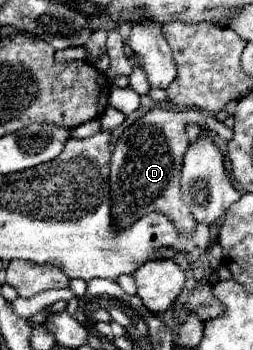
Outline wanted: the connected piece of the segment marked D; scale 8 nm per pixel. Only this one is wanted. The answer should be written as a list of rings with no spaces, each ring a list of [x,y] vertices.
[[[161,107],[151,109],[145,117],[135,121],[129,129],[119,137],[113,157],[111,157],[111,203],[113,215],[121,227],[131,225],[141,215],[151,211],[163,211],[175,227],[179,227],[181,235],[189,235],[195,227],[195,219],[189,207],[181,199],[179,189],[179,171],[183,163],[183,151],[187,149],[187,133],[185,125],[193,121],[203,125],[205,129],[213,129],[225,141],[233,139],[233,131],[217,121],[213,115],[205,115],[203,111],[187,109],[187,111],[167,111]]]

